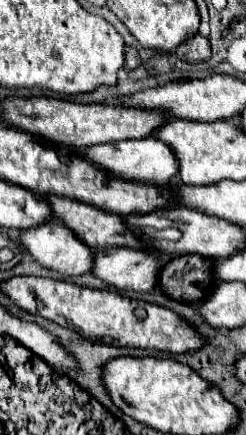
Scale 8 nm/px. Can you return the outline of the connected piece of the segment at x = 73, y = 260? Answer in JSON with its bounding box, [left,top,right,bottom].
[18,220,92,276]

